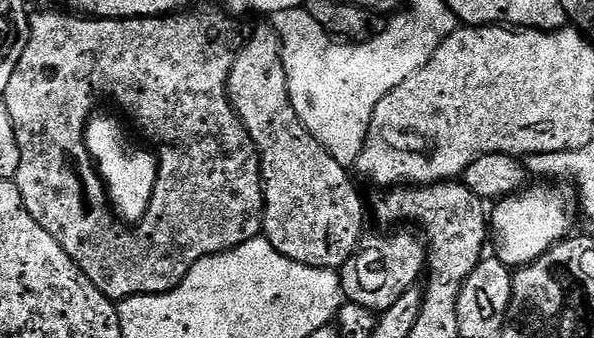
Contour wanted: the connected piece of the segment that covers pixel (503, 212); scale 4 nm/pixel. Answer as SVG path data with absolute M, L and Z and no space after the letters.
M539 182L536 188L524 187L513 197L504 197L490 209L489 228L493 233L494 255L512 270L531 264L550 248L568 239L571 228L571 204L559 188Z

